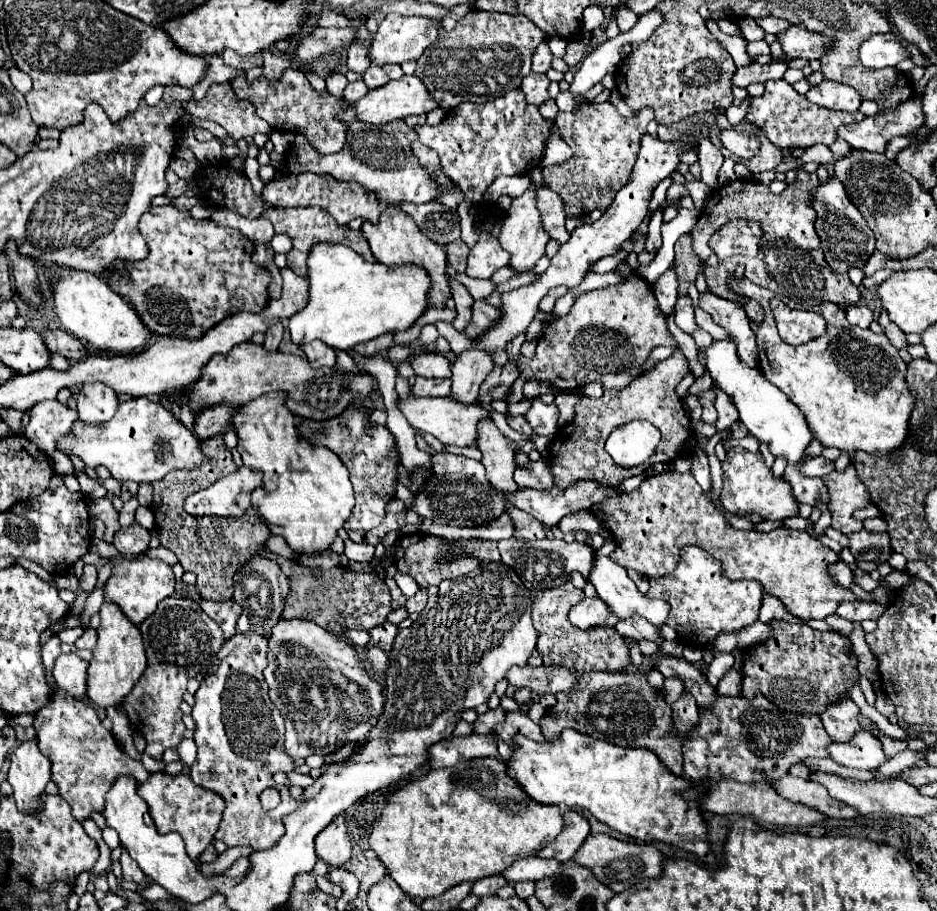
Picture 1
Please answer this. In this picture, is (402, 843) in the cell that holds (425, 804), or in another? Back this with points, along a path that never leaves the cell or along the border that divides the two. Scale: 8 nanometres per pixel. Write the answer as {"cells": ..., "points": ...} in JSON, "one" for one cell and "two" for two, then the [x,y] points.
{"cells":"one","points":[[407,816]]}

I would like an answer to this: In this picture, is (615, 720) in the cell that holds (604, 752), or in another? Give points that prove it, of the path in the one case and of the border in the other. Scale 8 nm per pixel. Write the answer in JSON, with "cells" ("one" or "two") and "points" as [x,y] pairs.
{"cells":"two","points":[[571,729],[591,735],[594,739],[613,743],[614,745],[647,750]]}

